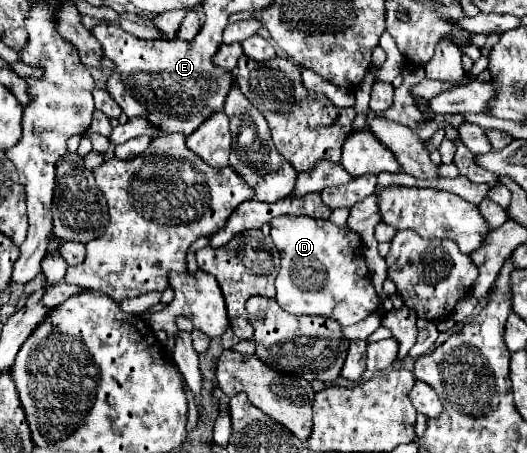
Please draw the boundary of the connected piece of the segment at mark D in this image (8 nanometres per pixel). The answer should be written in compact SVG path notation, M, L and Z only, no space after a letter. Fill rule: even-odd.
M276 217L270 225L272 241L282 255L282 267L276 277L276 301L284 311L332 317L346 327L366 319L378 307L358 233L310 217Z

